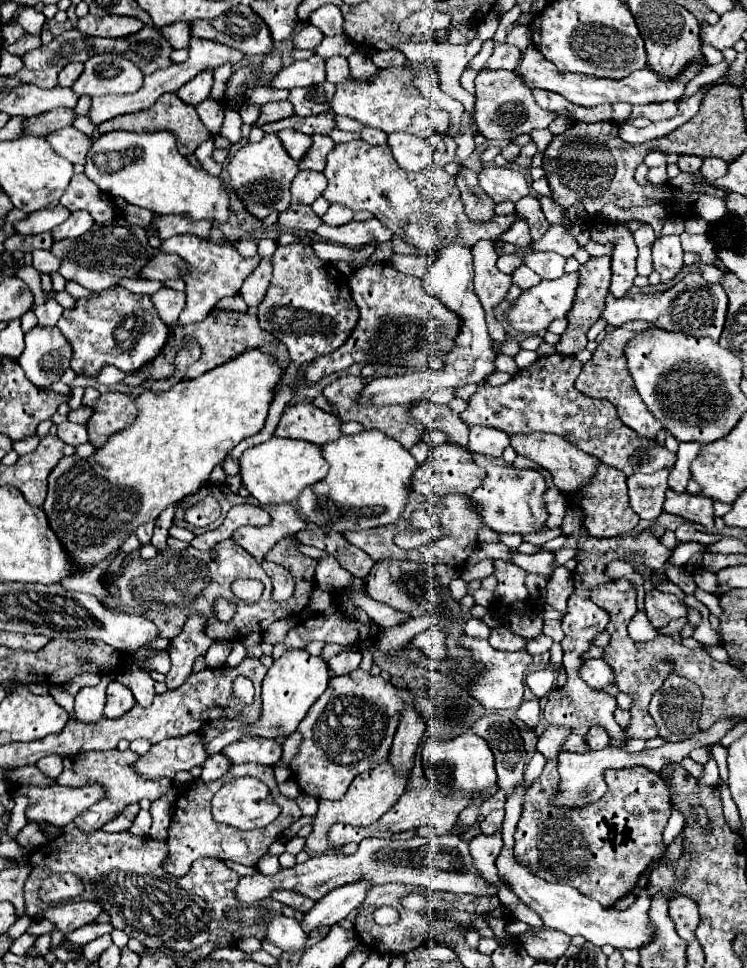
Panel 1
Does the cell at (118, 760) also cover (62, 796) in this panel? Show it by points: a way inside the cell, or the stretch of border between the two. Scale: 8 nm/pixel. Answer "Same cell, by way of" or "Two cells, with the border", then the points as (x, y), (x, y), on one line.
Two cells, with the border (56, 782), (58, 782), (59, 785), (64, 785), (72, 788), (86, 787), (87, 785), (99, 784), (105, 788), (105, 792)

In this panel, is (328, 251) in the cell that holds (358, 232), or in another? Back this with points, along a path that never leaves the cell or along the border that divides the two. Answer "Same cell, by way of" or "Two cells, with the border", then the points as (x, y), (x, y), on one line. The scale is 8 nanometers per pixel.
Two cells, with the border (320, 240), (344, 245), (349, 247), (349, 249), (358, 249), (365, 247), (365, 245), (377, 245)

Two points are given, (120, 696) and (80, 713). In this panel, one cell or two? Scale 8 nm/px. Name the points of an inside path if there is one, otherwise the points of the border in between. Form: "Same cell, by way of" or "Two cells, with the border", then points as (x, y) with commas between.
Two cells, with the border (104, 716), (103, 709), (105, 708), (105, 703), (107, 703), (107, 687), (109, 683), (116, 680)

